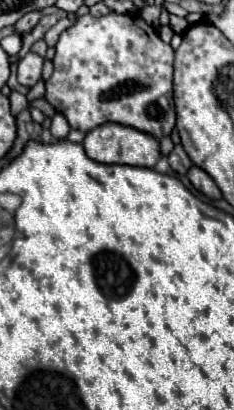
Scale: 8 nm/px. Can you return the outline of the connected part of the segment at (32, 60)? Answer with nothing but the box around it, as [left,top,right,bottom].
[17,53,43,87]

